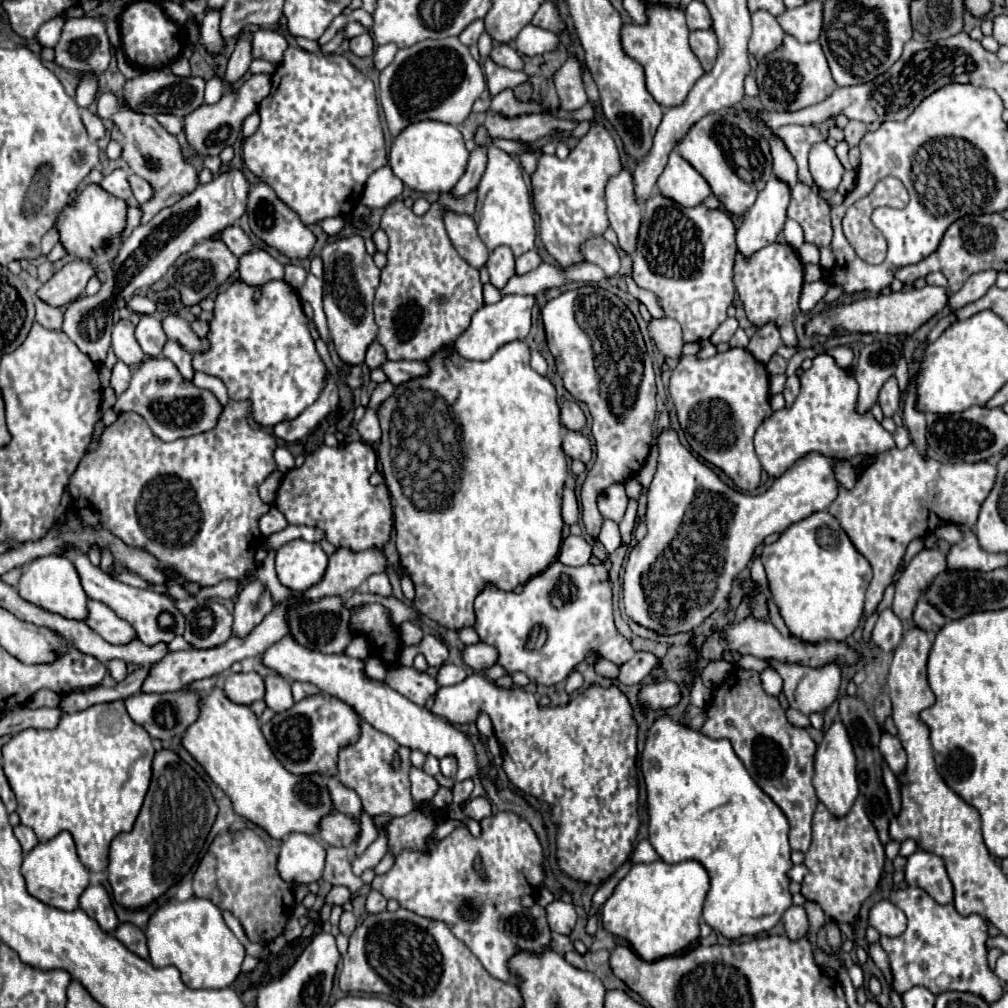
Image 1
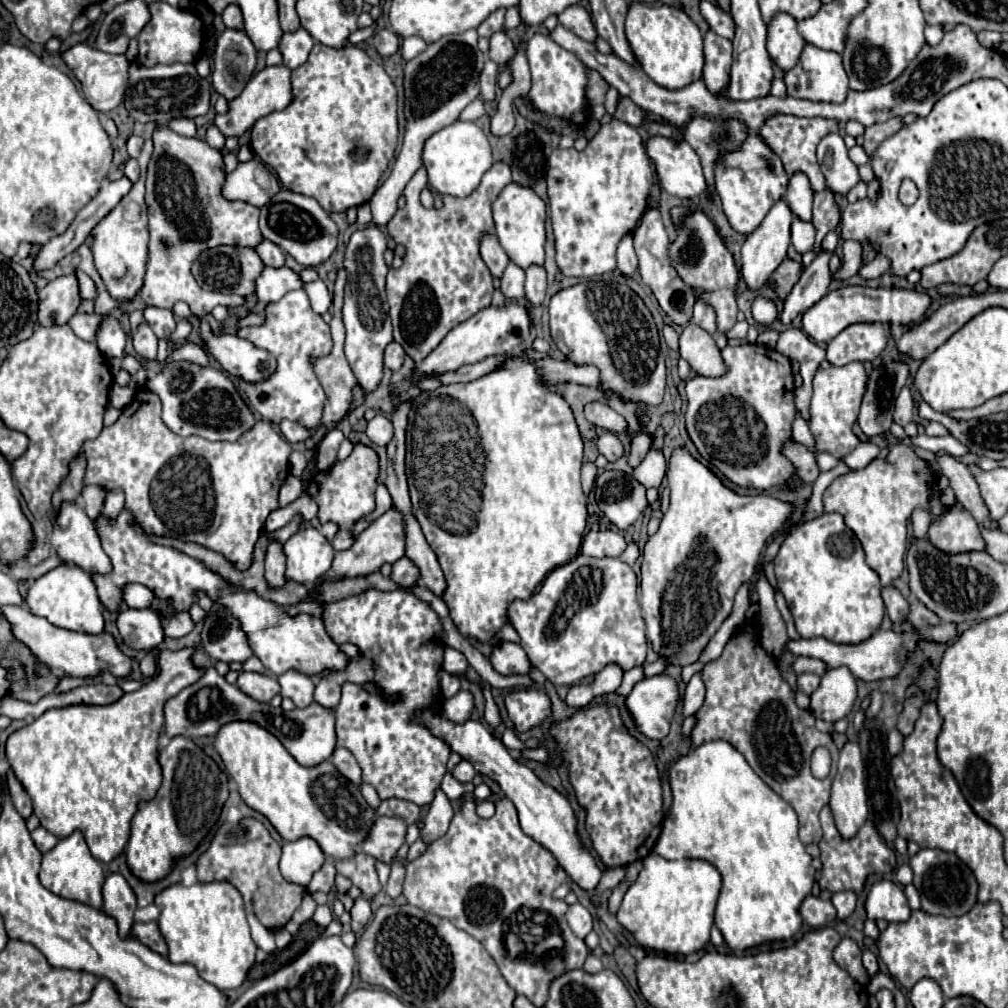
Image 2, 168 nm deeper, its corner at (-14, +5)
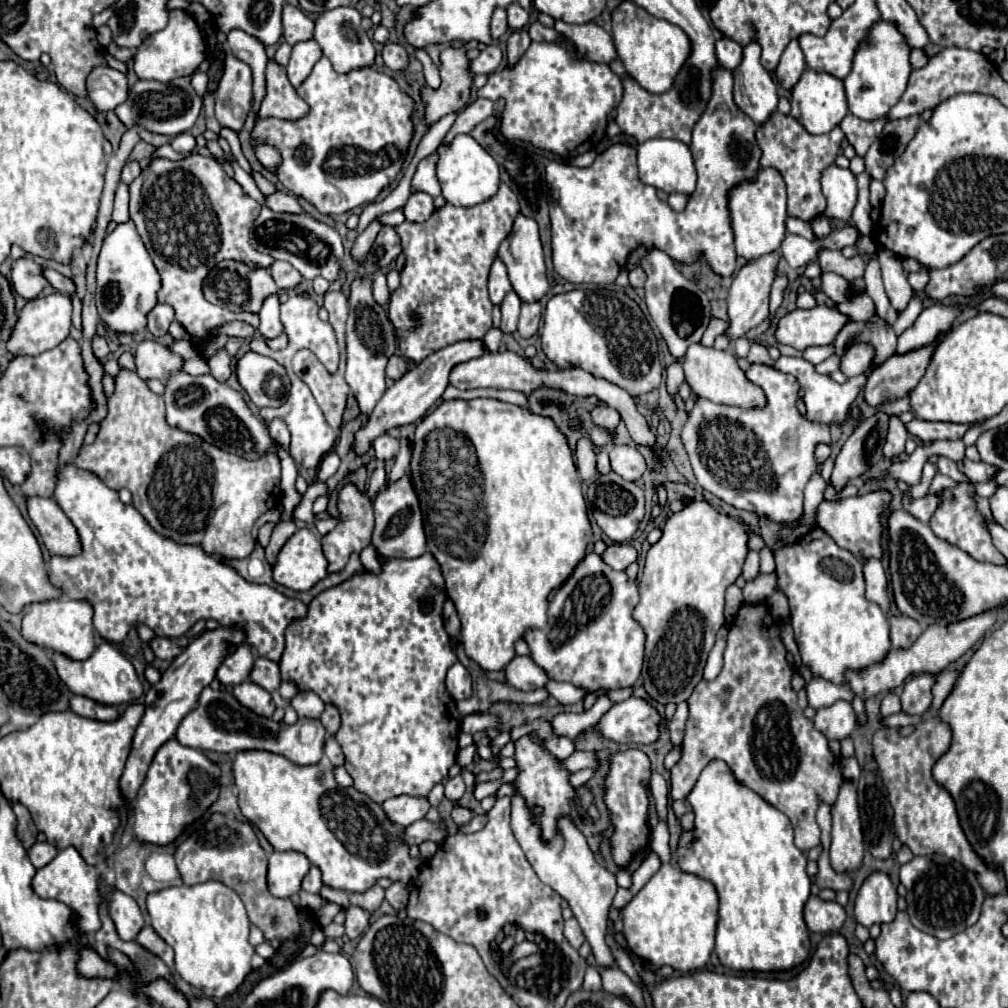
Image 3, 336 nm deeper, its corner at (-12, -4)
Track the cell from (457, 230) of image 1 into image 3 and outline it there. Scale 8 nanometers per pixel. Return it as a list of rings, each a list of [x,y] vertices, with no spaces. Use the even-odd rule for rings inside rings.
[[[495,258],[491,272],[489,272],[489,296],[493,304],[501,304],[505,294],[511,290],[509,276],[505,272],[505,264],[501,264],[499,258]]]

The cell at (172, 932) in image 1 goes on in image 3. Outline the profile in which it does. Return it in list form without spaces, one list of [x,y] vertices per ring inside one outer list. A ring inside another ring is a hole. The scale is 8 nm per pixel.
[[[203,882],[195,886],[171,886],[161,892],[153,892],[147,896],[147,910],[151,916],[151,926],[155,932],[175,950],[175,972],[201,990],[207,998],[225,998],[237,990],[237,986],[251,972],[251,956],[255,954],[249,944],[249,918],[245,914],[245,906],[237,892],[227,888],[221,882]]]

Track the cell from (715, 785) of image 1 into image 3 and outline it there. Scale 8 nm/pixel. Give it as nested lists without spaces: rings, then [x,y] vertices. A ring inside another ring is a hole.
[[[711,760],[703,772],[697,778],[697,784],[693,786],[693,790],[687,796],[687,804],[691,806],[693,814],[695,814],[695,826],[693,830],[683,830],[675,848],[675,862],[683,872],[695,874],[699,878],[709,880],[717,894],[719,894],[719,922],[717,922],[717,942],[715,942],[715,952],[719,956],[719,962],[725,968],[731,970],[761,970],[761,972],[771,972],[771,970],[789,970],[797,964],[801,964],[807,956],[809,956],[809,930],[805,926],[803,920],[803,906],[809,898],[809,888],[811,888],[811,878],[807,876],[807,858],[801,850],[797,850],[797,846],[793,844],[793,826],[789,824],[789,818],[783,812],[777,812],[777,808],[773,808],[771,804],[765,804],[765,800],[761,800],[761,796],[757,796],[757,792],[753,792],[751,788],[745,788],[745,784],[741,784],[735,776],[733,770],[723,762],[723,760]]]

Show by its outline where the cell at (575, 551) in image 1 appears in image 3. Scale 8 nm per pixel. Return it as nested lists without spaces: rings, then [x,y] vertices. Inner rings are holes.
[[[623,542],[623,544],[611,544],[611,546],[607,546],[607,550],[601,554],[601,558],[613,570],[625,570],[631,562],[635,562],[637,552],[635,552],[635,548],[631,544]]]

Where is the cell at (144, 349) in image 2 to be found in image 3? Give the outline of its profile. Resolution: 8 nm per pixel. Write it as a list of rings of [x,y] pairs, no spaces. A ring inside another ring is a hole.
[[[143,340],[137,346],[135,354],[135,364],[137,364],[137,374],[147,380],[147,378],[167,378],[173,372],[177,372],[183,364],[183,358],[169,352],[167,346],[157,344],[155,340]]]

